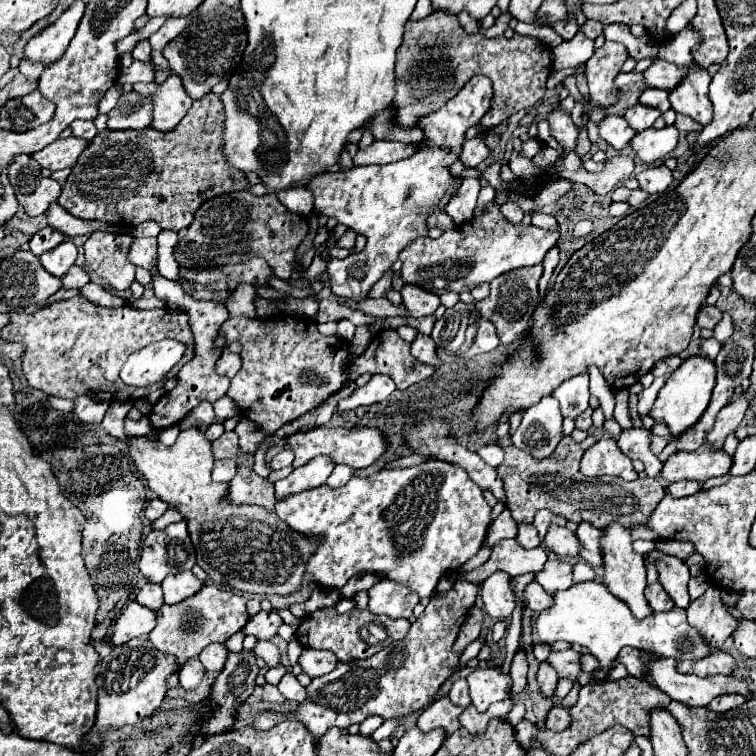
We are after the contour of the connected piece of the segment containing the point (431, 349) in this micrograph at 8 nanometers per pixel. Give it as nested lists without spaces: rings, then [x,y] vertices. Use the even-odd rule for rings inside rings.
[[[417,334],[415,342],[411,344],[411,352],[413,356],[423,362],[423,364],[429,364],[433,368],[439,368],[441,366],[441,360],[437,358],[437,350],[435,350],[435,342],[431,340],[431,336],[425,336],[425,334]]]

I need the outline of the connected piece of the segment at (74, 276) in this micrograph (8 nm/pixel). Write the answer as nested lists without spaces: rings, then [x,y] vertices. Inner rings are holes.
[[[71,266],[67,276],[63,276],[61,280],[63,280],[63,288],[83,288],[85,284],[91,282],[89,272],[85,272],[85,268],[81,266]]]

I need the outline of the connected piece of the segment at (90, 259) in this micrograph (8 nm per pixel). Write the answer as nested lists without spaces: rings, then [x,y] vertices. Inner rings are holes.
[[[93,232],[83,246],[87,266],[115,290],[127,290],[135,282],[137,266],[127,258],[131,242],[133,236],[129,234]]]

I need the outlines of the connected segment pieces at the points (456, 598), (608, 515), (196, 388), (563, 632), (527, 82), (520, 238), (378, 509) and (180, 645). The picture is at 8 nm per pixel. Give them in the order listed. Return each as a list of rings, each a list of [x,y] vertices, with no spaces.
[[[457,580],[449,592],[429,600],[425,612],[411,624],[407,636],[399,640],[399,644],[365,660],[349,664],[339,662],[333,672],[313,678],[307,686],[307,700],[299,704],[295,714],[297,720],[301,720],[313,736],[323,736],[329,728],[347,730],[351,724],[361,724],[369,716],[389,720],[423,710],[431,704],[447,676],[459,668],[461,652],[455,652],[453,644],[475,598],[477,584]]]
[[[511,436],[495,438],[493,444],[501,446],[505,452],[505,460],[497,466],[497,474],[505,482],[507,494],[507,508],[517,524],[531,524],[537,510],[547,508],[575,524],[589,522],[595,528],[605,528],[611,522],[619,522],[625,528],[631,524],[639,524],[639,528],[631,530],[633,540],[653,540],[657,542],[655,532],[645,526],[645,520],[651,516],[659,500],[665,496],[663,486],[657,478],[639,478],[633,482],[625,482],[617,476],[601,476],[601,478],[587,478],[579,472],[579,460],[583,452],[595,444],[593,436],[587,436],[583,442],[575,442],[571,436],[563,436],[559,442],[559,452],[555,452],[547,460],[535,460],[529,452],[517,450],[511,444]]]
[[[159,273],[151,274],[152,284],[155,286],[155,296],[165,300],[165,302],[175,302],[175,304],[181,304],[183,308],[189,310],[189,324],[191,324],[191,332],[195,336],[195,356],[191,362],[187,362],[179,374],[177,374],[177,386],[163,394],[159,398],[159,402],[155,402],[151,414],[149,414],[149,420],[151,420],[151,426],[153,430],[163,430],[163,428],[169,428],[169,426],[175,426],[179,424],[199,402],[207,400],[207,402],[217,402],[219,398],[223,398],[227,394],[227,388],[229,388],[229,378],[225,376],[219,376],[215,372],[215,362],[219,360],[221,356],[221,348],[215,348],[215,340],[217,340],[217,334],[219,334],[219,326],[229,318],[227,314],[227,308],[225,304],[221,302],[203,302],[203,300],[195,300],[191,296],[187,296],[183,290],[181,290],[181,284],[179,282],[171,282],[171,280],[165,280]]]
[[[579,582],[569,590],[557,592],[553,596],[555,604],[543,610],[535,620],[535,630],[541,642],[551,644],[557,640],[565,640],[571,644],[583,646],[589,654],[599,660],[601,670],[611,670],[613,660],[617,658],[623,646],[631,646],[643,652],[651,652],[657,658],[675,658],[675,660],[701,660],[715,652],[695,628],[689,626],[687,614],[681,608],[673,608],[669,612],[657,612],[643,620],[637,620],[627,604],[613,596],[605,584],[593,582]]]
[[[431,12],[417,22],[409,20],[395,64],[395,100],[391,102],[395,124],[415,128],[421,116],[439,110],[475,74],[483,74],[493,82],[491,108],[479,120],[483,130],[493,130],[513,112],[531,108],[543,98],[545,80],[551,74],[551,48],[531,36],[485,38],[483,34],[467,34],[459,20],[447,16],[447,12]]]
[[[489,202],[481,214],[473,220],[461,224],[459,228],[449,228],[441,238],[419,238],[411,242],[399,254],[403,262],[401,278],[407,284],[417,284],[437,296],[445,292],[471,292],[483,282],[521,266],[533,266],[543,262],[545,254],[561,238],[559,230],[543,230],[533,224],[511,224],[499,210],[497,202]]]
[[[427,460],[411,468],[391,468],[371,476],[353,476],[341,488],[323,484],[311,492],[287,496],[287,500],[275,502],[275,514],[305,536],[323,536],[323,542],[307,564],[307,572],[321,586],[343,588],[349,578],[359,572],[379,572],[409,586],[419,598],[429,598],[445,572],[455,570],[479,552],[489,528],[491,506],[483,498],[483,490],[463,468],[449,462]]]
[[[211,584],[203,586],[195,596],[185,602],[173,606],[163,604],[157,610],[157,626],[147,638],[157,650],[177,656],[179,666],[183,666],[189,658],[197,658],[205,646],[213,642],[227,642],[227,638],[239,632],[247,624],[247,620],[247,598]]]

